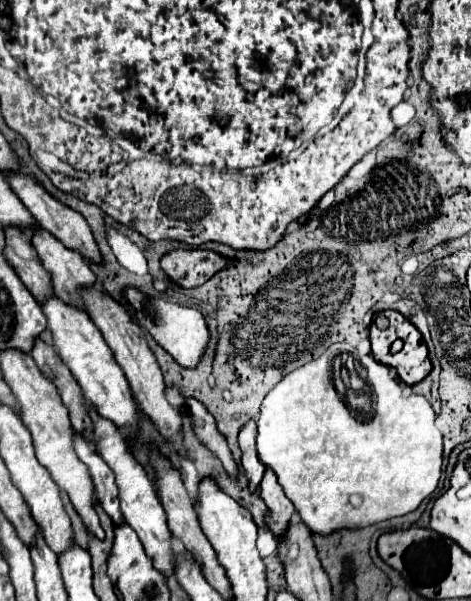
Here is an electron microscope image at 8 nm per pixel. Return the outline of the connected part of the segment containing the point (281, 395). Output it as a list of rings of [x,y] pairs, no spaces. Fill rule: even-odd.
[[[332,345],[330,349],[326,349],[326,353],[310,363],[306,363],[304,367],[288,373],[268,395],[266,399],[262,401],[262,413],[260,413],[260,421],[258,421],[258,459],[270,467],[276,477],[278,477],[278,483],[282,485],[286,497],[294,503],[302,523],[312,531],[312,533],[318,533],[318,535],[330,535],[330,533],[336,533],[340,529],[362,529],[362,527],[368,527],[368,525],[374,525],[374,523],[380,523],[380,521],[386,521],[386,519],[392,519],[392,517],[402,517],[402,515],[408,515],[412,511],[416,511],[420,507],[420,503],[430,495],[434,493],[434,489],[438,487],[438,481],[440,481],[440,475],[442,475],[442,433],[440,429],[434,425],[434,409],[432,405],[428,403],[428,399],[424,399],[422,395],[408,395],[406,393],[406,385],[402,381],[398,381],[390,367],[378,363],[372,355],[362,355],[358,353],[354,347],[350,345]],[[348,361],[358,361],[364,369],[368,369],[368,387],[372,389],[372,395],[370,395],[370,401],[372,401],[372,411],[374,411],[374,417],[368,419],[362,417],[352,411],[348,407],[348,403],[342,399],[342,395],[338,393],[338,387],[336,383],[342,383],[344,381],[344,371],[348,369]]]

